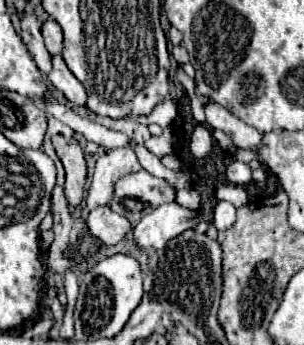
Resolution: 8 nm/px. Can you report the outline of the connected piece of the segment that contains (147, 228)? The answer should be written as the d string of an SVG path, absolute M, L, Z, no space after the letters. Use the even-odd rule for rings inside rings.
M167 202L167 204L157 206L153 212L145 214L139 220L139 224L133 228L133 232L135 232L135 242L141 248L163 248L171 238L175 238L181 232L185 232L189 228L195 228L195 226L197 226L197 210L185 208L179 202Z

